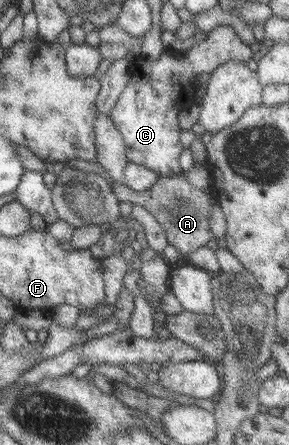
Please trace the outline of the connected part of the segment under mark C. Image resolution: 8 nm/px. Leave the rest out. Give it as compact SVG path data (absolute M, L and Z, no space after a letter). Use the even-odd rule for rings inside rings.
M221 25L209 31L206 39L195 42L181 59L174 57L174 53L169 49L157 61L137 57L129 71L131 79L109 114L114 126L123 135L129 161L155 171L160 176L177 176L184 173L179 161L184 145L180 139L178 115L197 103L195 91L198 86L195 76L200 73L208 75L203 85L206 88L210 75L220 65L228 61L248 63L253 55L250 45L242 42L232 26Z

